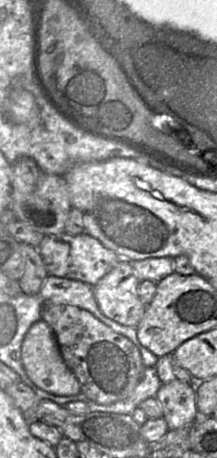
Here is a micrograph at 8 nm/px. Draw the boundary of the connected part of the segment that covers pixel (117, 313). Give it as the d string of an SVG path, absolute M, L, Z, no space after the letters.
M120 259L114 268L94 285L94 295L102 313L121 325L136 327L146 309L138 295L139 282L131 262Z

